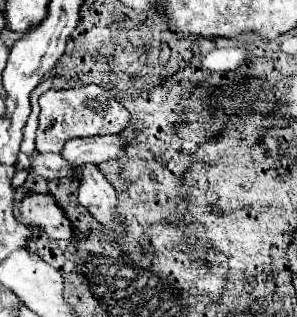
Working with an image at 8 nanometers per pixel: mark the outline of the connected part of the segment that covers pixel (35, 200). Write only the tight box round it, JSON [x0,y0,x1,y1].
[21,195,73,241]

